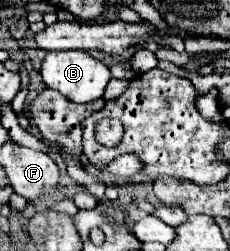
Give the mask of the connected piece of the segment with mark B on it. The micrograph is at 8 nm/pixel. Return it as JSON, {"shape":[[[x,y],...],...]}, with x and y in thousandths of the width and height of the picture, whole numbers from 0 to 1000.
{"shape":[[[348,199],[209,207],[183,247],[174,295],[183,295],[200,351],[252,359],[261,375],[278,375],[313,406],[400,406],[400,398],[443,390],[452,351],[487,311],[487,287],[452,247],[400,231],[383,207],[348,207]]]}

